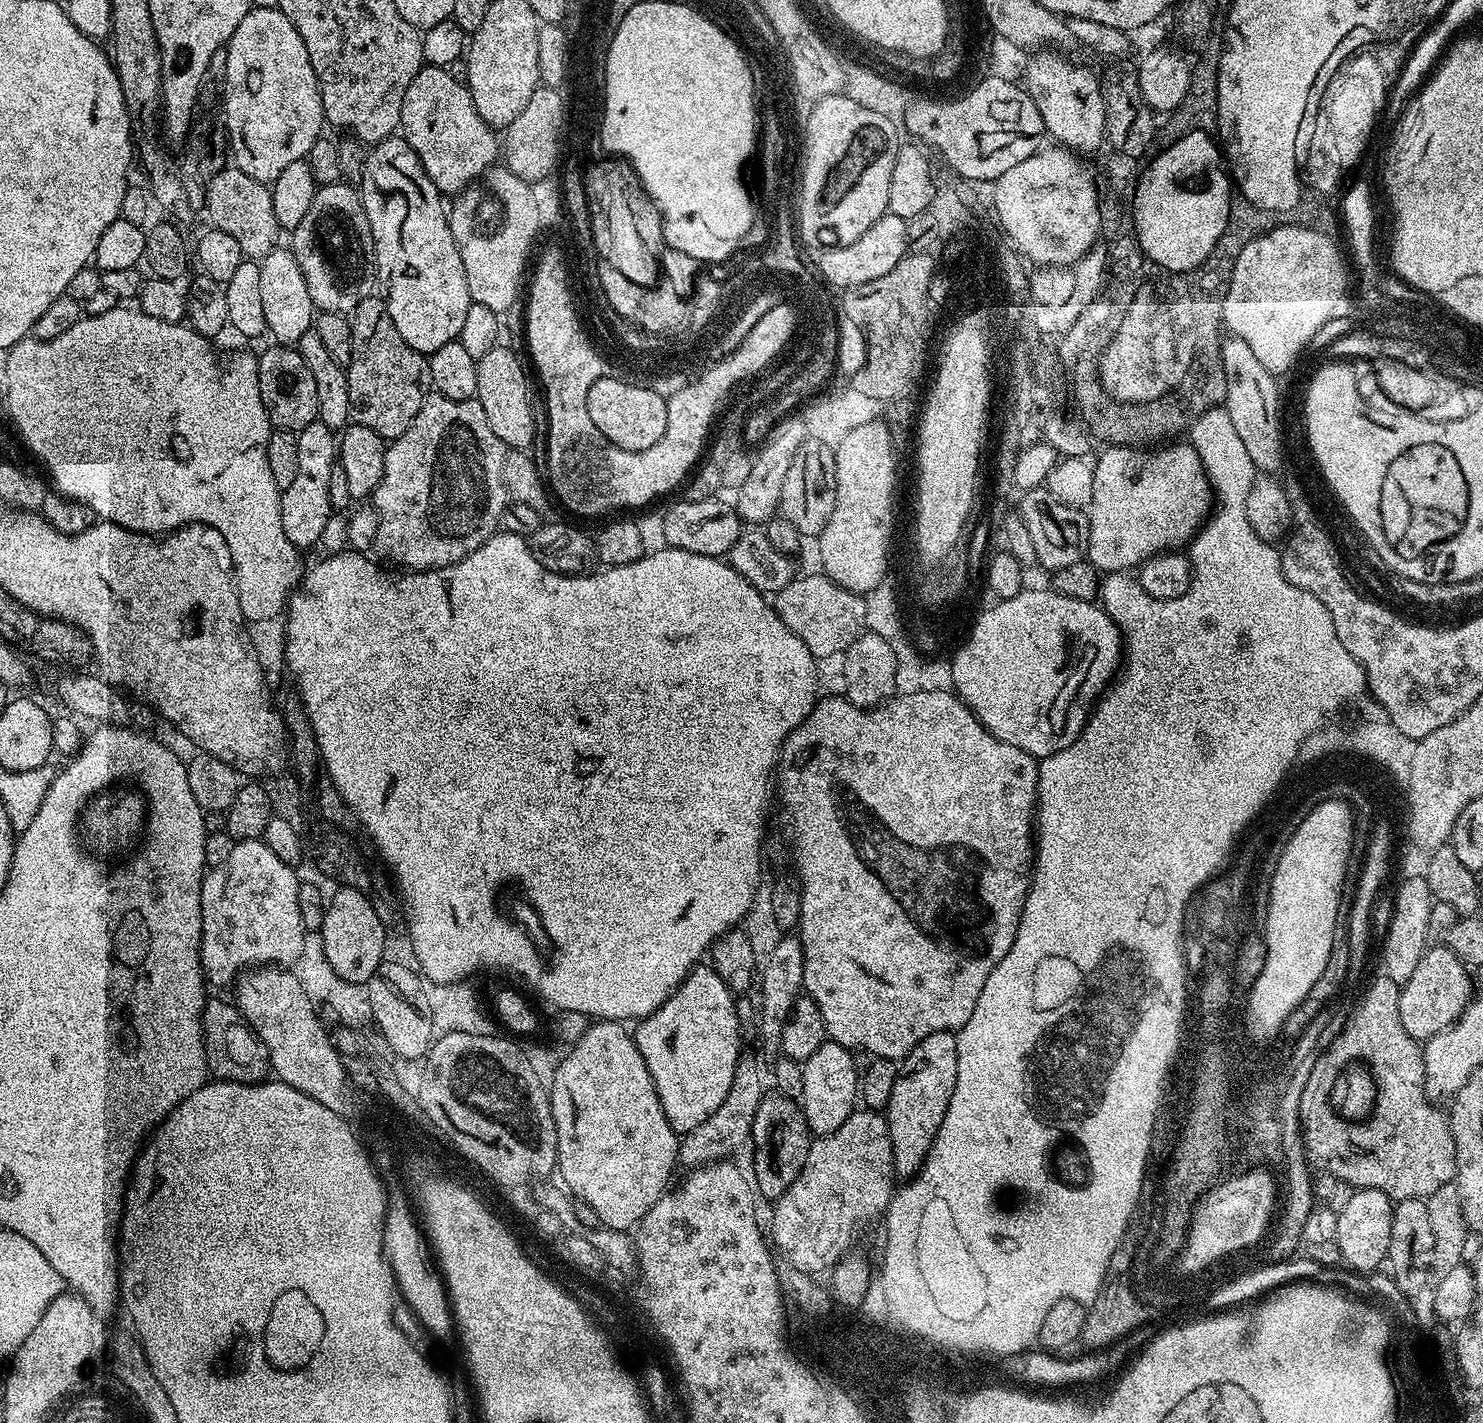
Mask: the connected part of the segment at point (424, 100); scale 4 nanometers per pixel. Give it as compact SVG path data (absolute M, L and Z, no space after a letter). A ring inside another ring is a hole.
M425 66L406 86L399 131L418 154L430 182L442 194L461 192L498 160L498 136L478 114L467 83L455 80L448 68Z

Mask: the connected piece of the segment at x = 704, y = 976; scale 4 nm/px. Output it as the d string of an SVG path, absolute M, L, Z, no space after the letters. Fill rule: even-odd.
M697 966L658 1010L634 1028L634 1039L656 1087L662 1110L677 1134L702 1126L726 1099L742 1055L736 1000L711 966Z

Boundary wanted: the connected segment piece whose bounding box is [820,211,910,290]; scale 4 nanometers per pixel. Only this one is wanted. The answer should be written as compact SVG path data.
M885 212L870 230L864 231L861 236L849 244L838 244L823 249L820 256L820 272L825 285L833 284L839 290L857 288L866 282L874 282L874 278L882 278L882 274L890 274L902 258L909 255L908 221L898 218L898 214Z

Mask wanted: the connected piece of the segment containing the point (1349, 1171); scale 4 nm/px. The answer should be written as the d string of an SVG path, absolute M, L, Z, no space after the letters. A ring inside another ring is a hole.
M1391 978L1380 980L1375 988L1363 989L1364 997L1360 1005L1350 1012L1344 1028L1328 1048L1323 1049L1313 1062L1312 1069L1308 1071L1305 1089L1301 1094L1300 1131L1303 1132L1303 1146L1309 1165L1334 1174L1336 1180L1351 1184L1353 1189L1369 1188L1382 1190L1393 1202L1401 1200L1418 1200L1434 1194L1438 1186L1453 1183L1456 1178L1456 1151L1452 1137L1452 1125L1449 1117L1444 1116L1431 1104L1429 1093L1426 1091L1424 1078L1424 1058L1421 1045L1406 1030L1402 1030L1402 1018L1398 1014L1401 985L1395 984ZM1351 1064L1361 1064L1368 1068L1368 1072L1360 1072L1356 1076L1356 1084L1364 1088L1360 1096L1368 1100L1372 1092L1368 1087L1376 1087L1376 1101L1372 1105L1364 1104L1360 1112L1368 1116L1365 1120L1347 1120L1336 1113L1332 1105L1332 1095L1336 1092L1340 1080L1348 1084L1352 1076L1344 1072Z

